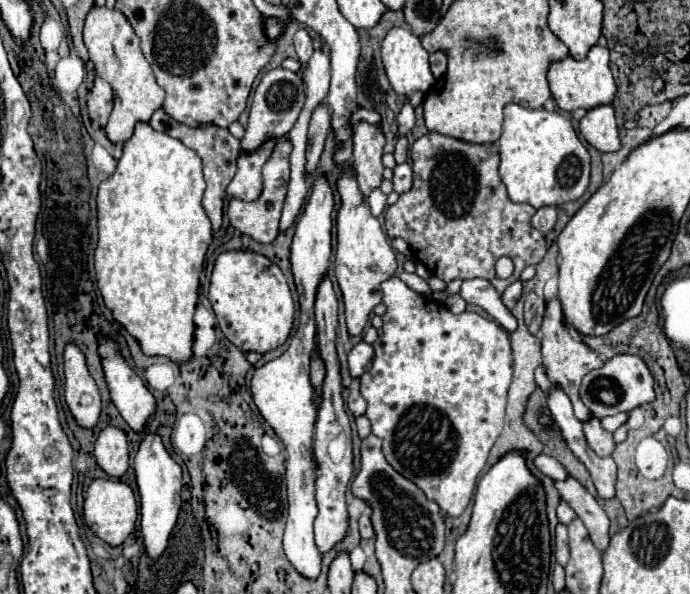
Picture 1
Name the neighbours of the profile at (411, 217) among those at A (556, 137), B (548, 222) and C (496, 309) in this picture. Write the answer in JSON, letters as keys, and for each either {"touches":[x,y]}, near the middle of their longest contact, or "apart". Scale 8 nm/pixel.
{"A":{"touches":[505,184]},"B":{"touches":[533,226]},"C":{"touches":[485,279]}}

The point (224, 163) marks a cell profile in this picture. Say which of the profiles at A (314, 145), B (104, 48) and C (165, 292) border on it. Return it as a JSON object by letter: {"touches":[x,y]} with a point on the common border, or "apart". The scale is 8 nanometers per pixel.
{"A":"apart","B":{"touches":[153,114]},"C":{"touches":[202,169]}}

